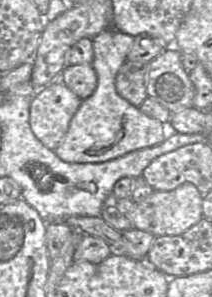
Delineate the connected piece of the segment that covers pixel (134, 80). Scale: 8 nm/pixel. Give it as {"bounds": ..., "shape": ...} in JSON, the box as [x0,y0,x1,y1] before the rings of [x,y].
{"bounds":[115,60,148,107],"shape":[[[126,60],[115,79],[118,95],[136,107],[139,107],[148,97],[146,91],[147,66],[147,62]]]}

